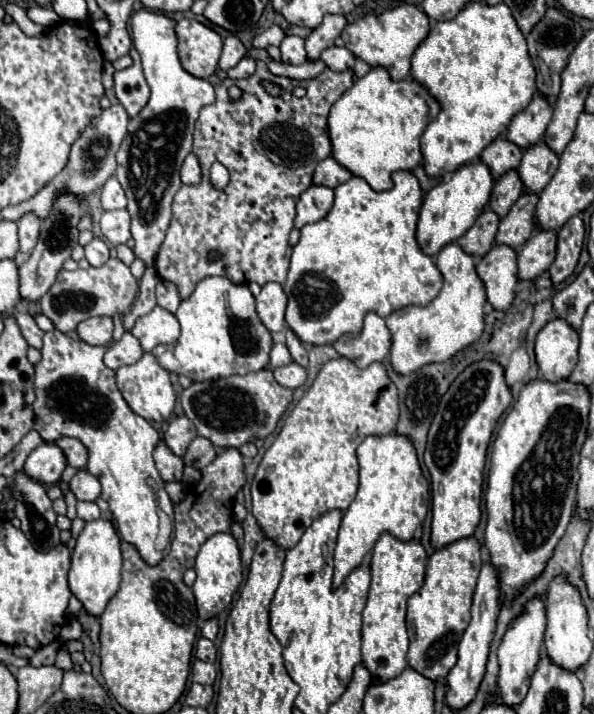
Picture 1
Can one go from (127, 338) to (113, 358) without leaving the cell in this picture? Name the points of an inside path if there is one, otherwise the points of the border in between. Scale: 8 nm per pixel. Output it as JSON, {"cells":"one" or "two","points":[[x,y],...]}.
{"cells":"one","points":[[111,356]]}

